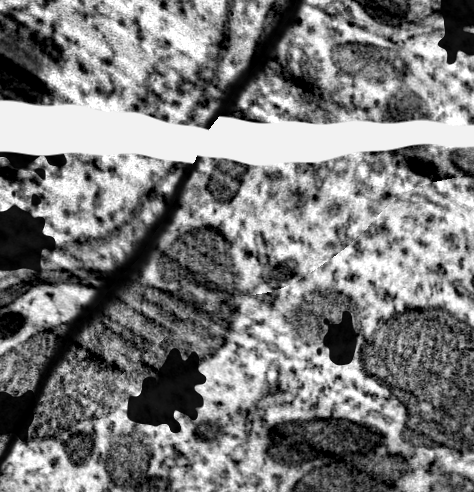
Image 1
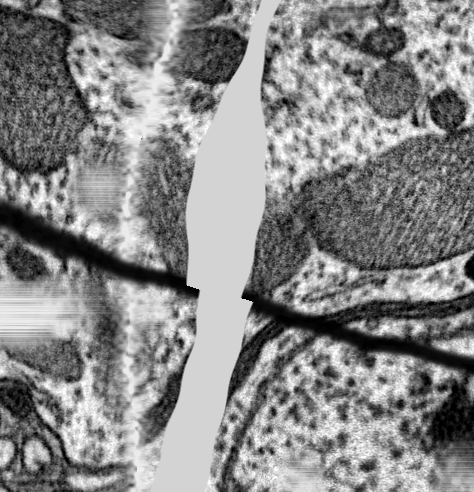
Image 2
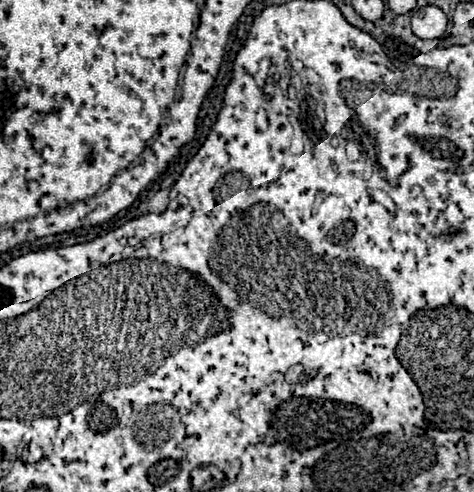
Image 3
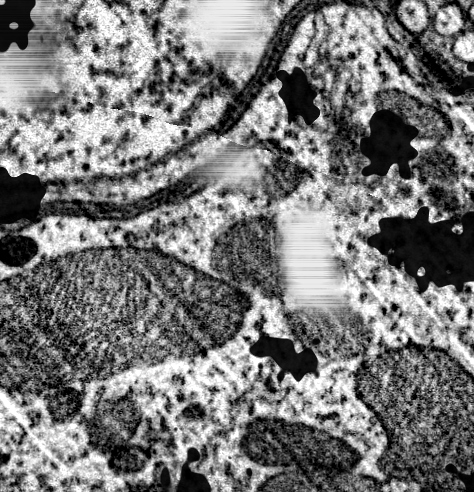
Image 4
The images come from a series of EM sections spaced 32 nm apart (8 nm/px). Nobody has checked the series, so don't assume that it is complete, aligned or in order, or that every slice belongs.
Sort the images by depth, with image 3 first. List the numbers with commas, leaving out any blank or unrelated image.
3, 2, 4, 1

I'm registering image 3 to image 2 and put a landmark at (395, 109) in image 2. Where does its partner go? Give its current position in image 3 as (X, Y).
(150, 409)

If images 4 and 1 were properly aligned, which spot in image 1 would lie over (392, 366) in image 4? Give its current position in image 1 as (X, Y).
(393, 337)

